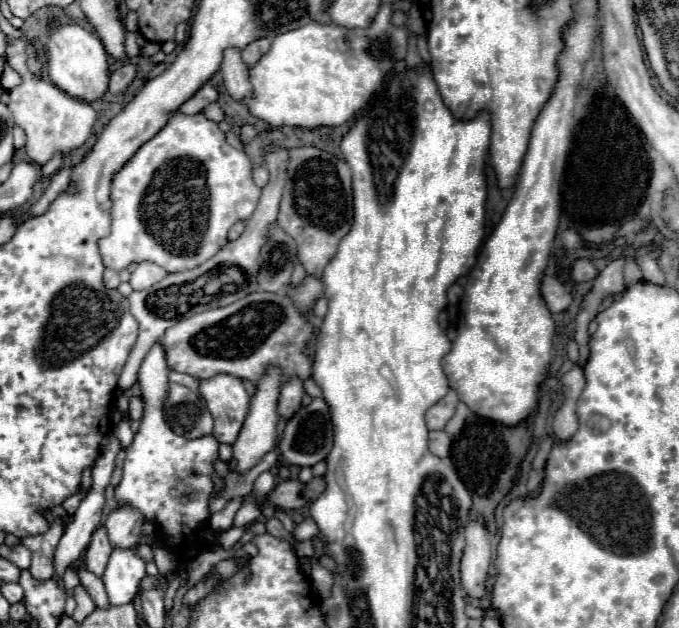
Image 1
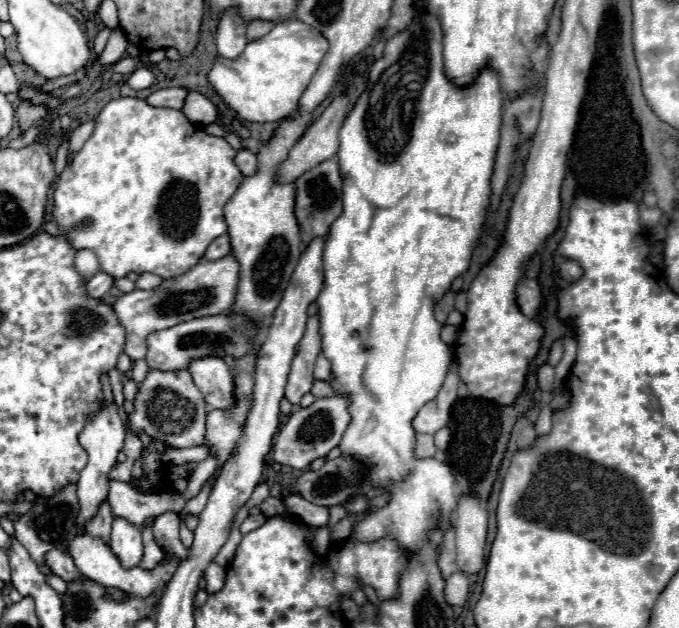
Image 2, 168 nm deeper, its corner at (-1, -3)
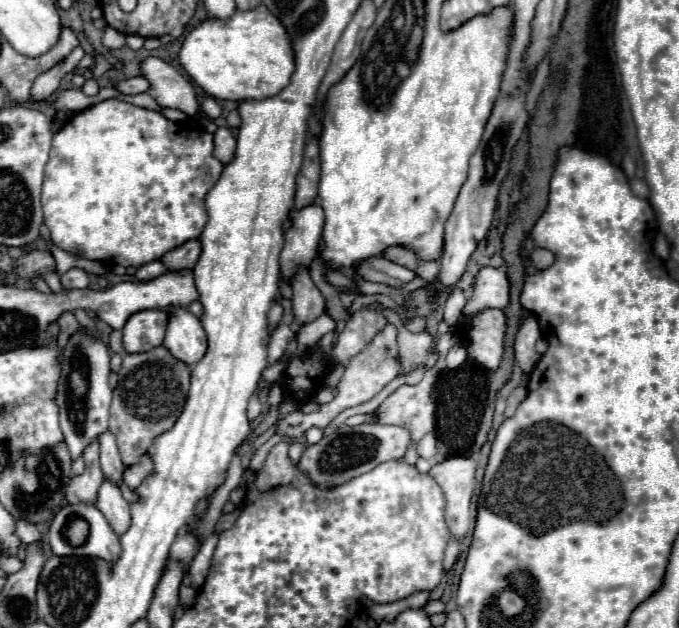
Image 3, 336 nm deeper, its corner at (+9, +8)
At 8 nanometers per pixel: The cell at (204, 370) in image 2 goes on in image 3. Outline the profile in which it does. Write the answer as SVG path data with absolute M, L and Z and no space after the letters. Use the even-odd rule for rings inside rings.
M174 308L170 312L164 346L176 360L188 366L196 366L208 350L208 340L202 322L192 312L186 312L184 308Z

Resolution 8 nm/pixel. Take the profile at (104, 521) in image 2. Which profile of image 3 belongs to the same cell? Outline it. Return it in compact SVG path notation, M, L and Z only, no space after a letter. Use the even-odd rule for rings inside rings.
M98 442L90 444L90 448L86 448L86 452L84 452L86 472L82 476L74 476L70 480L70 484L66 486L66 498L70 504L90 504L90 506L96 504L98 490L104 482L104 476L100 472L98 454L100 454Z

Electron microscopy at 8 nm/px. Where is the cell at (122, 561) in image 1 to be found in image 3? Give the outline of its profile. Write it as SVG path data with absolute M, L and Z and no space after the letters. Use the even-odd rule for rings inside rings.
M104 480L100 492L98 492L98 502L96 508L106 516L110 528L122 536L130 528L130 504L122 498L120 488L114 486L112 482Z

